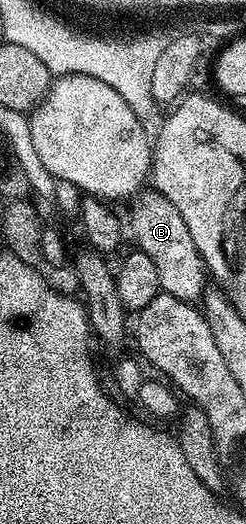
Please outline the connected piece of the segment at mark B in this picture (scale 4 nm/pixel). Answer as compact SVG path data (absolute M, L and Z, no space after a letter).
M152 188L142 189L132 199L133 211L127 218L127 226L133 229L136 249L141 250L155 264L159 276L162 294L170 294L184 302L196 303L207 289L205 262L195 248L195 240L191 240L191 232L187 232L187 224L183 216L179 216L175 206L160 192Z

